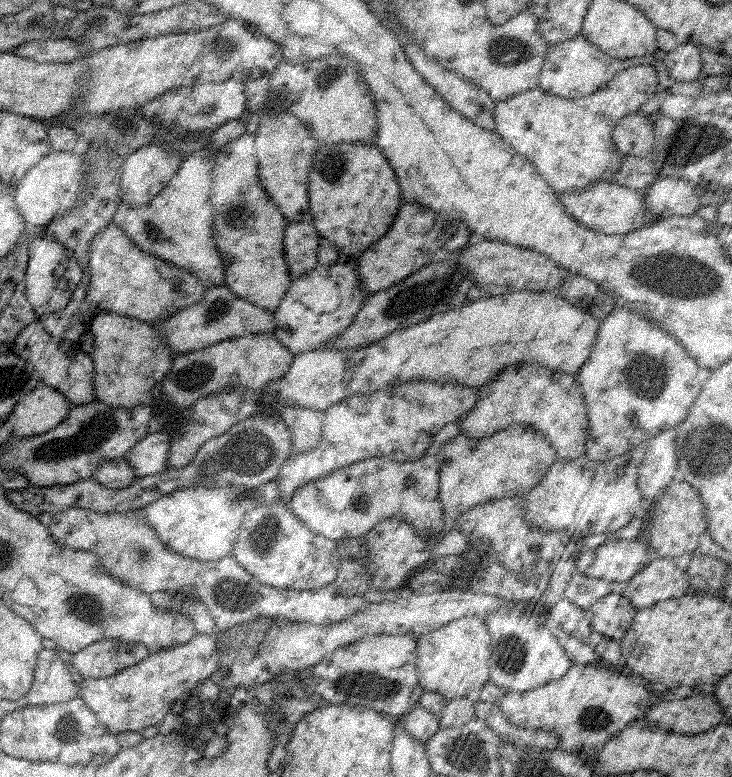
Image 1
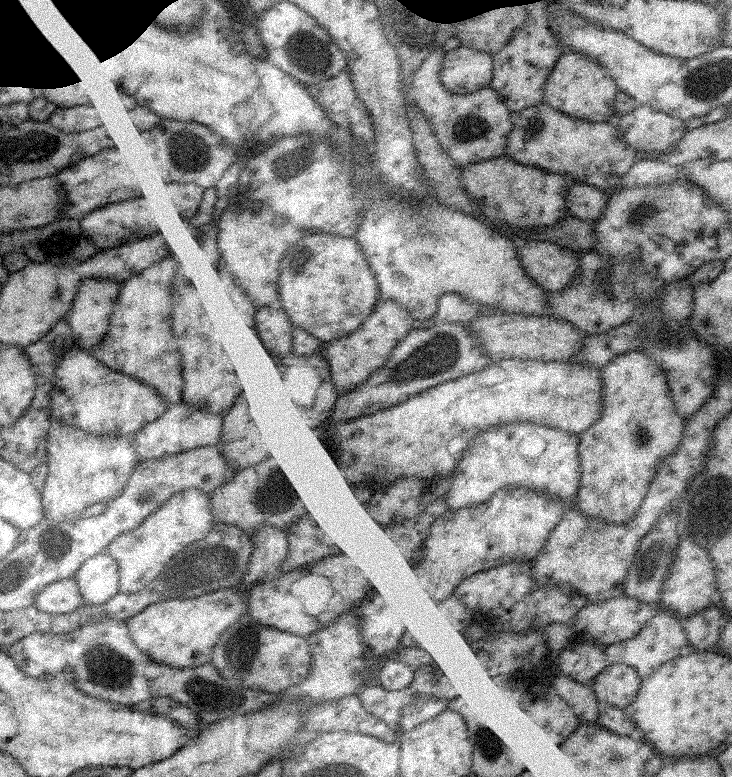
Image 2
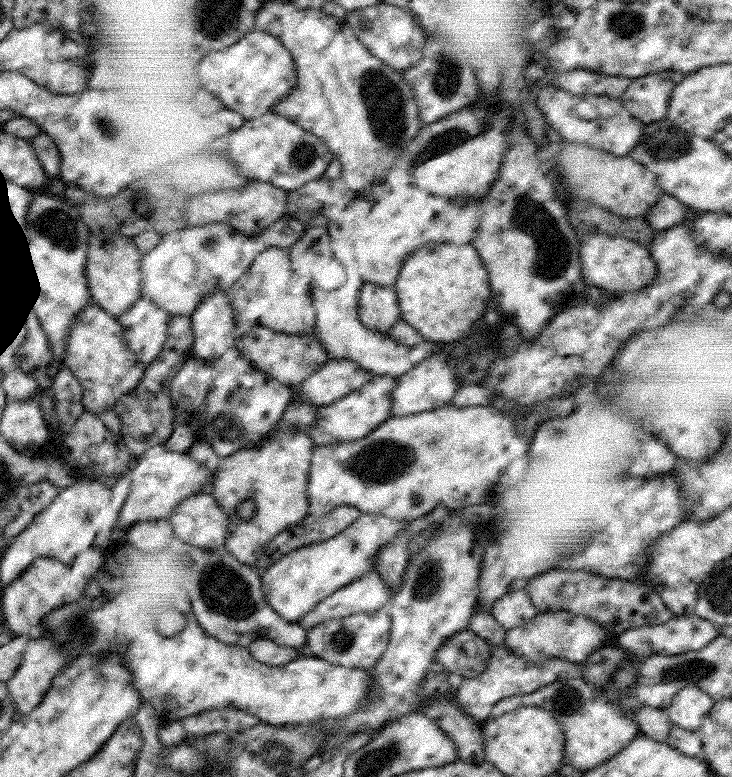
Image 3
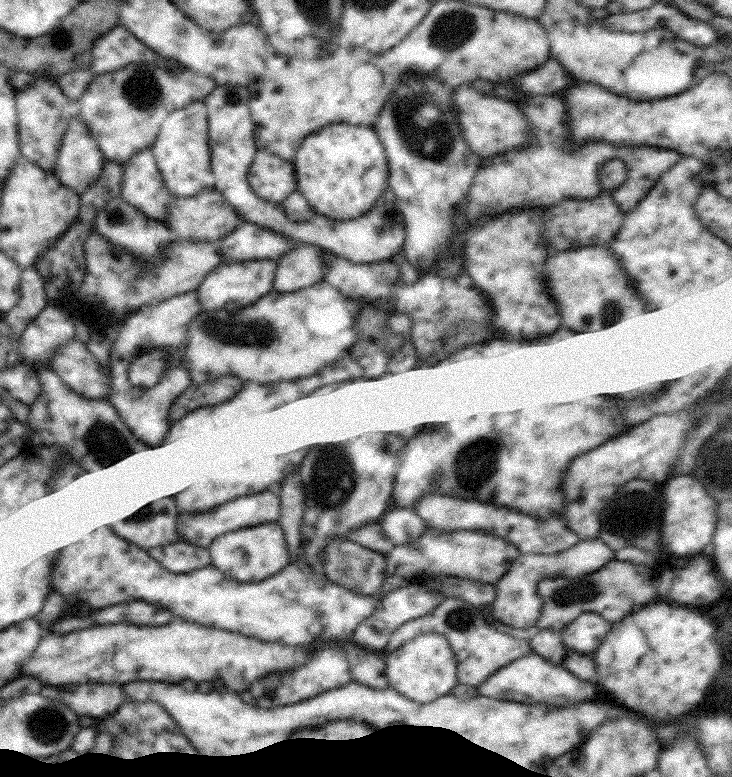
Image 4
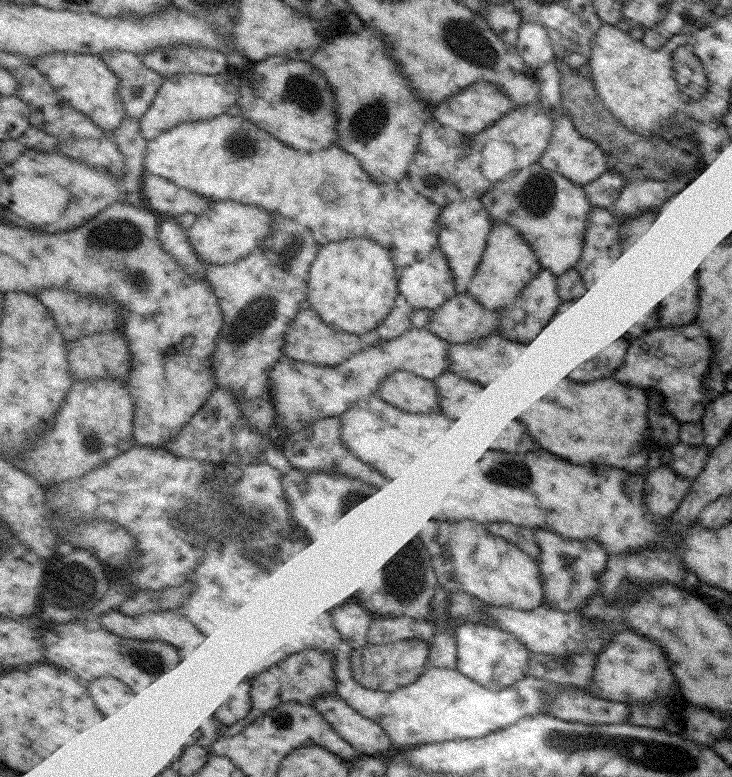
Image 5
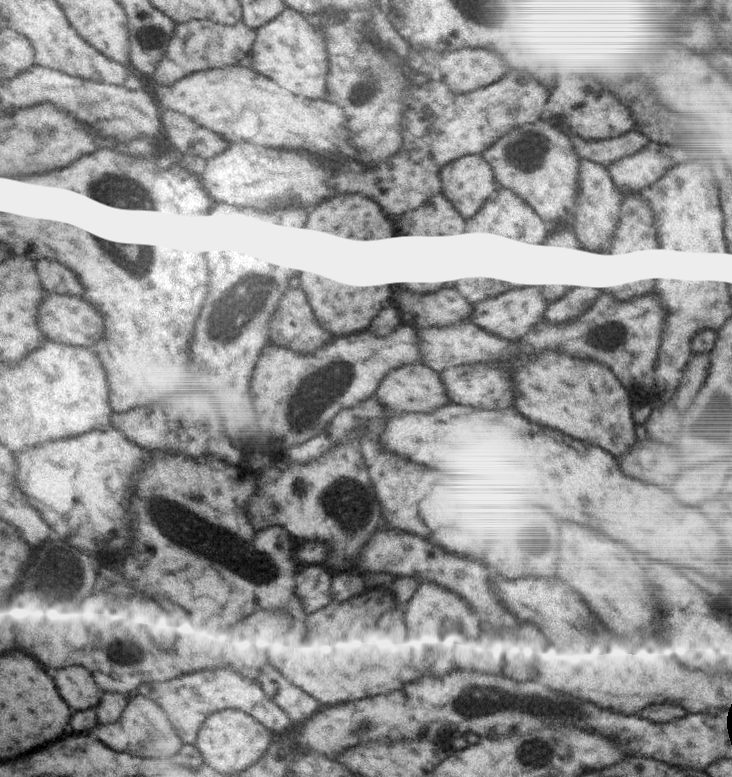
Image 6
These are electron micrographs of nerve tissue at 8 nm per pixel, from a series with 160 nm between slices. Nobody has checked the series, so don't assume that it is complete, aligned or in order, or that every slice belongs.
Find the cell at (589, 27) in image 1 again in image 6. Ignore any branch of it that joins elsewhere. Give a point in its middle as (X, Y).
(98, 18)

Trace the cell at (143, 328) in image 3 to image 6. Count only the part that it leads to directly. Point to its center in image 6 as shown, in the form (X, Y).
(597, 214)

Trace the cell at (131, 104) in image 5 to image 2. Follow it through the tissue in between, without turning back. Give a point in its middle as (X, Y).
(520, 69)

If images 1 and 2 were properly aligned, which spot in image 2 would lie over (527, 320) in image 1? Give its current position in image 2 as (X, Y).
(513, 389)

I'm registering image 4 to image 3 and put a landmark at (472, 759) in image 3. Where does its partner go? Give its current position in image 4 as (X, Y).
(367, 680)

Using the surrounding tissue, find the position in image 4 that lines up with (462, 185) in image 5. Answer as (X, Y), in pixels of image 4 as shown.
(238, 78)

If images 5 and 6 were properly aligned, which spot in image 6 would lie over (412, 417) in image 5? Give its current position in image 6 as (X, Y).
(409, 406)

